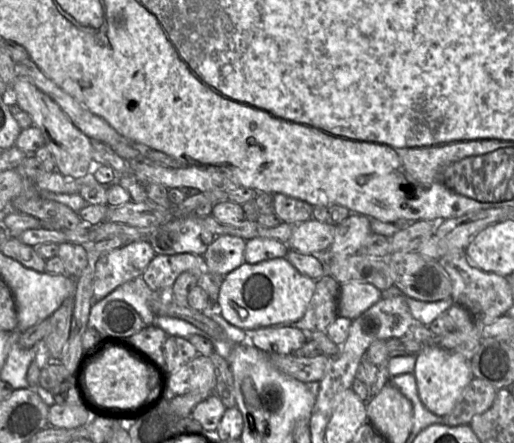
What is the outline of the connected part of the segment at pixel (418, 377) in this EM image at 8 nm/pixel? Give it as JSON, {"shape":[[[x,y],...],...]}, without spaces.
{"shape":[[[423,346],[416,355],[413,375],[423,405],[433,414],[445,417],[460,402],[464,389],[473,379],[469,360],[439,346]]]}

